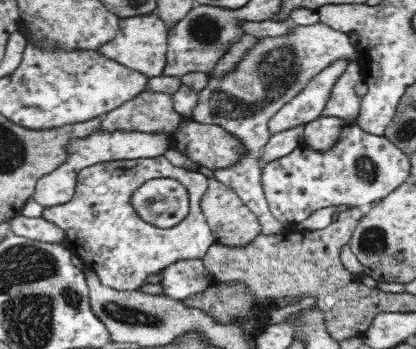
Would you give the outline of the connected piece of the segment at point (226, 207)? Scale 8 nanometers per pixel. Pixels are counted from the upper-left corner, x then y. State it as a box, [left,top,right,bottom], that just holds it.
[201,178,263,249]

